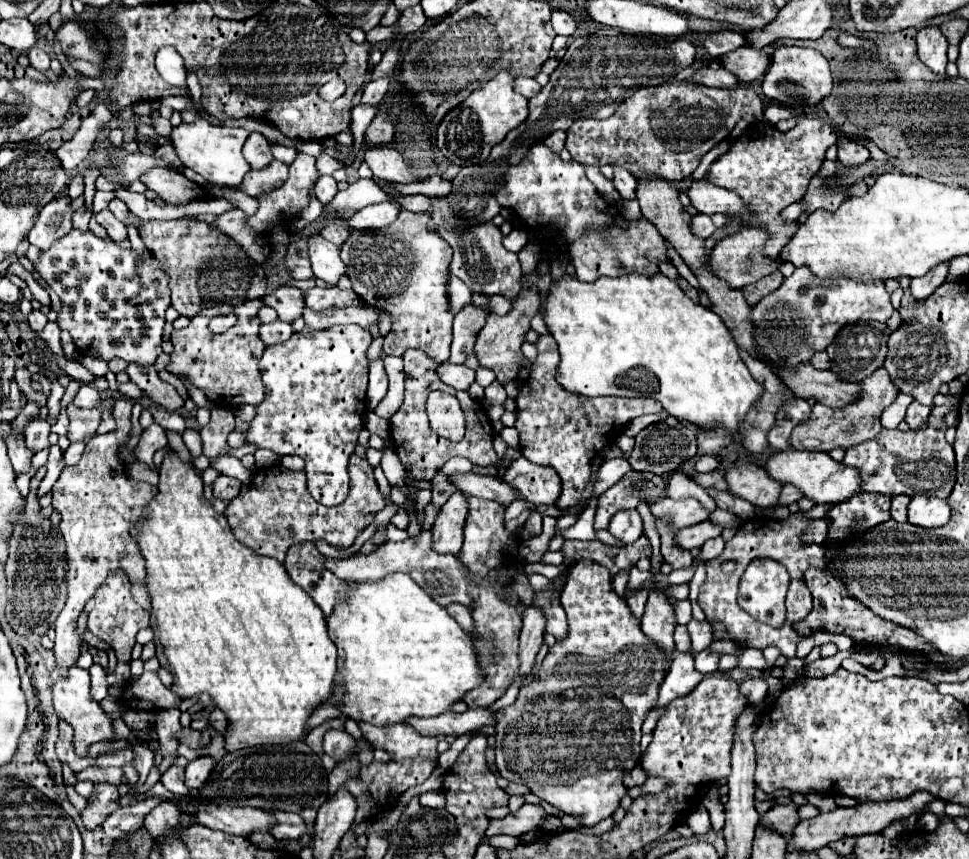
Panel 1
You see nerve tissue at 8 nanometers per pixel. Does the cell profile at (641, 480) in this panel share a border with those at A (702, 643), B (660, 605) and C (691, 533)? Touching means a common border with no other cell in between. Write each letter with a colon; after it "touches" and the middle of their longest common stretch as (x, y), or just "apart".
A: apart
B: apart
C: apart

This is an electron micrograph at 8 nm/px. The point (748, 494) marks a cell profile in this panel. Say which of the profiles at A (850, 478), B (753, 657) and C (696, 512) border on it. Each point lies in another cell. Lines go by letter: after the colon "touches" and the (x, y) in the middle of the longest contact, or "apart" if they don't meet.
A: touches (771, 476)
B: apart
C: apart

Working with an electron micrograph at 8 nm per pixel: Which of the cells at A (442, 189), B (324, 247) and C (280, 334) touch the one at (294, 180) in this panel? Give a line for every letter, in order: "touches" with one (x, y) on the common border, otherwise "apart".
A: apart
B: apart
C: apart

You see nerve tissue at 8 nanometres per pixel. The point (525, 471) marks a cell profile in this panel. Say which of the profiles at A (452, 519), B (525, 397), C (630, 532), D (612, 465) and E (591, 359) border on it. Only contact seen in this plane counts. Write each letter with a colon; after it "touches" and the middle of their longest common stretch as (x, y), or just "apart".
A: apart
B: touches (549, 467)
C: apart
D: apart
E: apart

